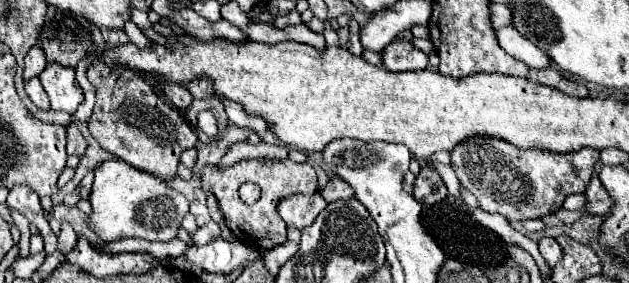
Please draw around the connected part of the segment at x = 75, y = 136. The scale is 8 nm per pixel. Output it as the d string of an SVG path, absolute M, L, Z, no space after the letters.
M70 124L70 126L66 128L66 132L68 132L68 148L66 148L66 152L68 152L70 156L82 158L82 156L86 154L86 148L88 148L82 132L78 130L76 124Z

